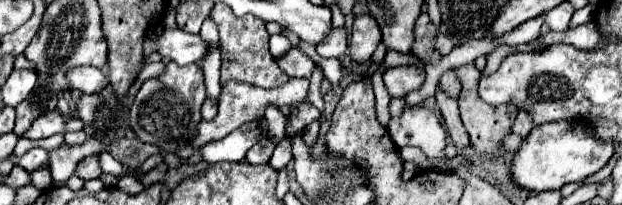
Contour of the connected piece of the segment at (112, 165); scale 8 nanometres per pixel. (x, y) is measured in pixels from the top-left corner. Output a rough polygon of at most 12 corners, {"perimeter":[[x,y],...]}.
{"perimeter":[[100,153],[102,171],[120,177],[128,171],[120,165],[110,153]]}

